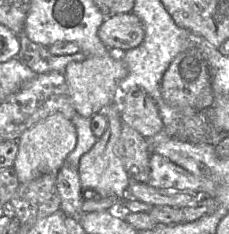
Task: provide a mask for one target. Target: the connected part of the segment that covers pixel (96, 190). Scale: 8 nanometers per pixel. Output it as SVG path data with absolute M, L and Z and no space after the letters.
M118 97L114 102L106 106L102 113L107 119L107 128L90 151L82 156L78 166L82 195L82 214L118 208L119 204L126 199L126 190L131 181L124 168L122 159L118 155L118 141L122 125Z

